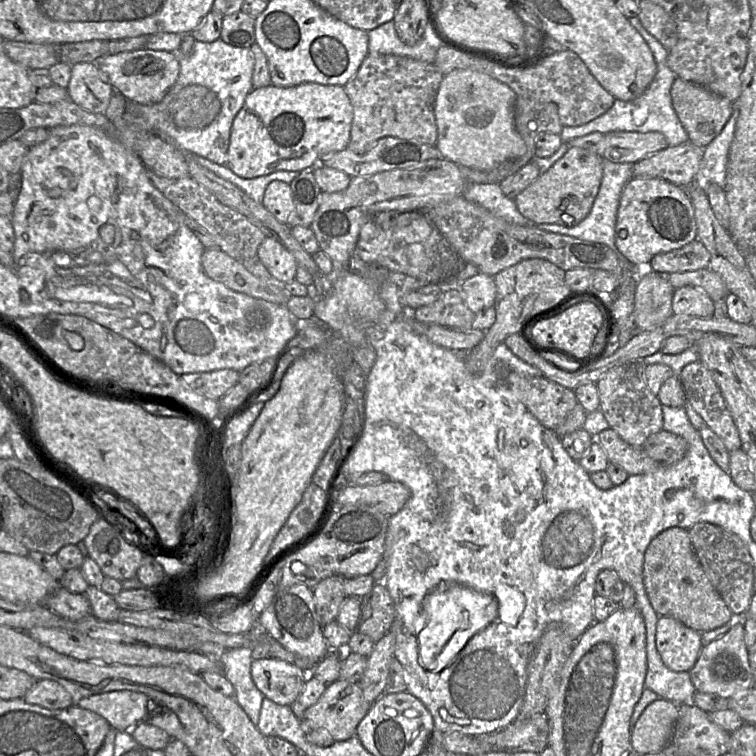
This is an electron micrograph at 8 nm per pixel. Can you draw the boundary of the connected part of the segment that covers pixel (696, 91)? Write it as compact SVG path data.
M678 76L672 84L671 97L673 108L689 136L689 141L703 149L722 131L732 115L733 102Z

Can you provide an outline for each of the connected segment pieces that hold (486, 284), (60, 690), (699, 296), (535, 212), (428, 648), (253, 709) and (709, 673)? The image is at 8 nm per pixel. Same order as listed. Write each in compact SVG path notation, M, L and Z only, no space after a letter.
M479 272L461 282L461 295L473 312L494 306L496 285L494 276Z
M38 680L23 699L29 704L55 710L74 705L70 693L53 680Z
M684 286L674 290L672 309L676 315L710 318L716 313L716 303L702 289Z
M570 146L546 172L541 173L515 197L519 212L531 223L577 225L589 214L598 194L603 174L603 159L591 150Z
M446 585L431 592L424 600L418 619L420 663L438 678L443 669L479 631L493 622L498 615L498 602L494 596L478 592L463 585Z
M226 649L218 660L222 664L222 673L235 689L236 701L257 726L264 696L251 677L252 649Z
M743 624L733 626L727 633L704 645L699 657L689 671L696 691L731 698L753 687L753 675L749 664L749 651L745 644Z

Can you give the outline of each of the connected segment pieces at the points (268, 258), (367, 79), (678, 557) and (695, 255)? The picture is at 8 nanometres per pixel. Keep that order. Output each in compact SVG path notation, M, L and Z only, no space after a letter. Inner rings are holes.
M267 236L258 248L257 257L275 279L286 283L296 278L297 261L277 238Z
M368 53L345 91L353 108L348 148L362 154L381 138L393 136L435 145L435 100L444 75L433 63L406 56Z
M672 527L652 540L644 556L643 584L650 604L659 616L673 617L687 627L704 633L726 624L733 613L702 568L689 530Z
M695 239L679 249L655 255L649 263L649 268L669 275L674 272L704 269L709 265L709 251L700 240Z

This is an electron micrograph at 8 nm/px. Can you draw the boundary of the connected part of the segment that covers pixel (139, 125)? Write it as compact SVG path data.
M220 38L212 42L195 40L191 55L182 56L179 52L176 52L176 54L180 65L176 82L161 101L151 105L136 105L135 116L129 117L135 126L136 140L140 132L153 132L166 141L172 141L181 151L199 155L195 159L201 166L232 182L258 203L262 203L265 189L272 181L281 180L290 183L299 172L276 171L247 179L236 175L225 165L228 162L228 148L233 120L241 109L246 96L253 89L254 54L251 49L231 46Z

